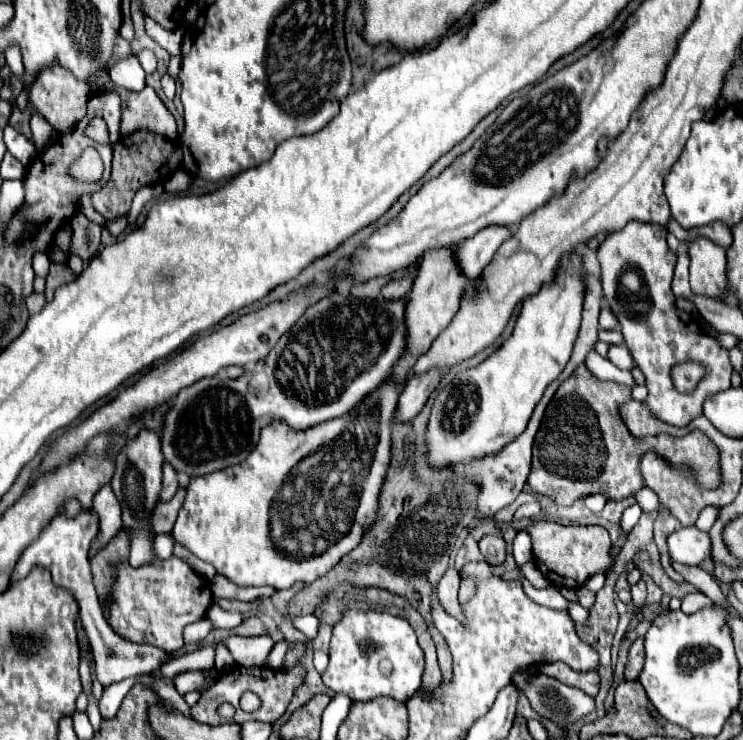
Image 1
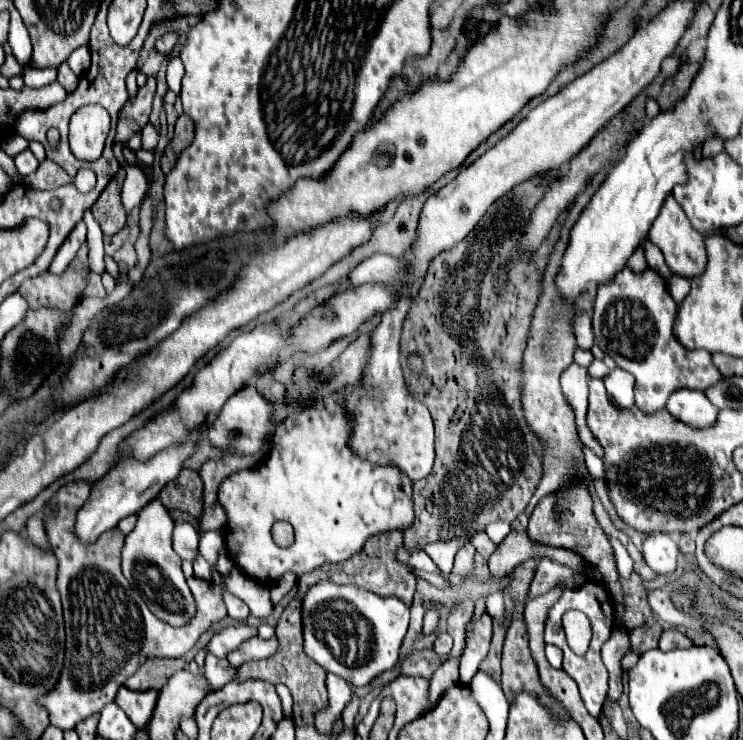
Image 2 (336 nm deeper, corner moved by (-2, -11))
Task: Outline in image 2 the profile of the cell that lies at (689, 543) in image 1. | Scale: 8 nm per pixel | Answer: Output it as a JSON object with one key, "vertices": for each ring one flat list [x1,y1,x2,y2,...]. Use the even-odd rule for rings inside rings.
{"vertices":[[650,534,642,548,646,564,658,574,670,574,678,566,678,546,668,534]]}

